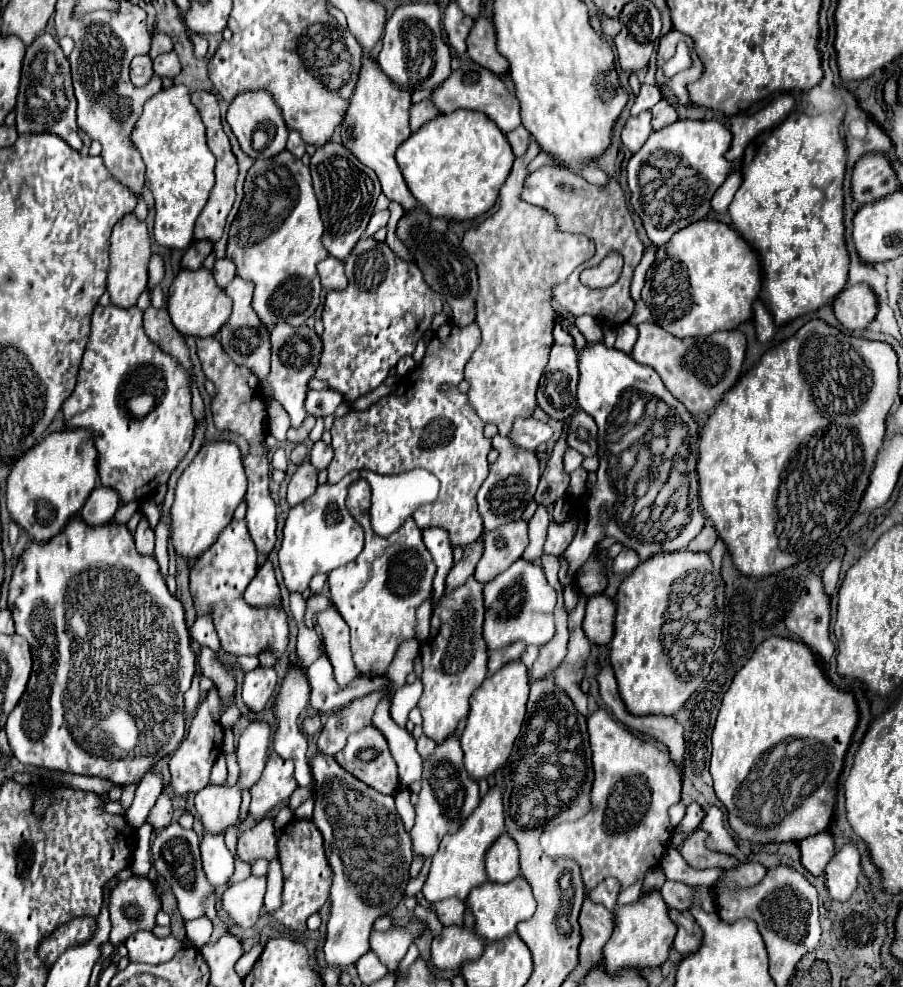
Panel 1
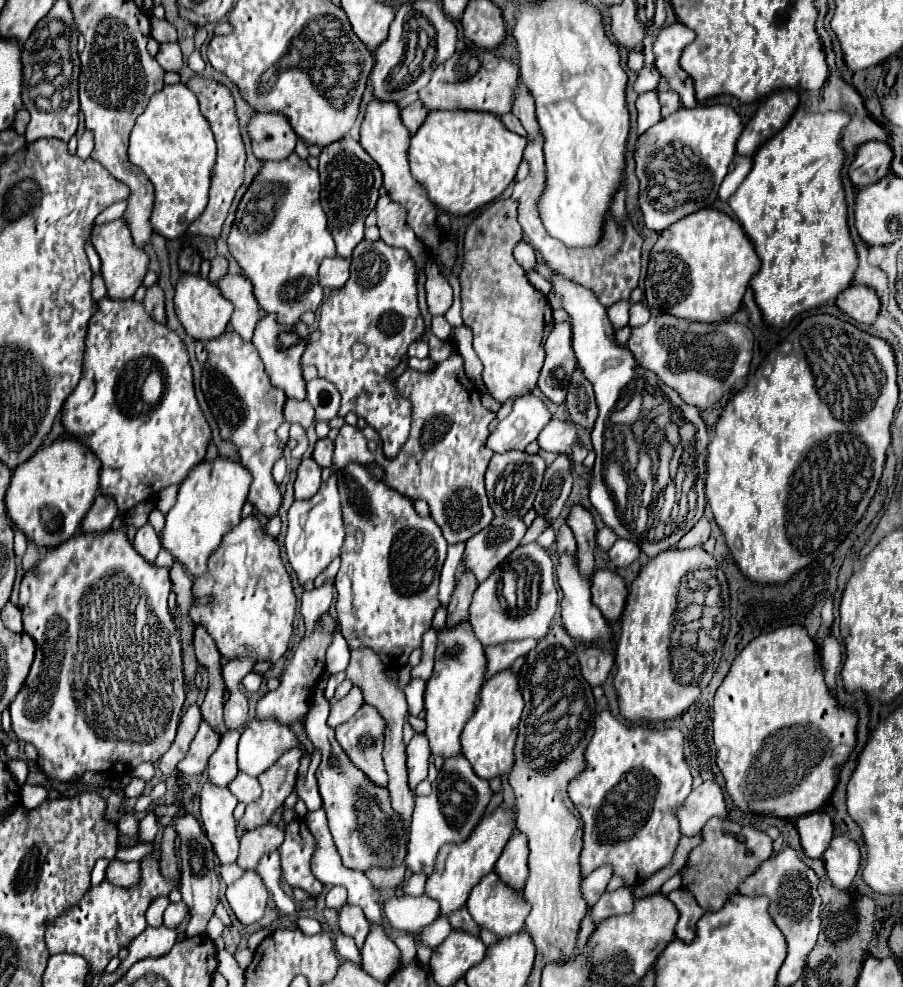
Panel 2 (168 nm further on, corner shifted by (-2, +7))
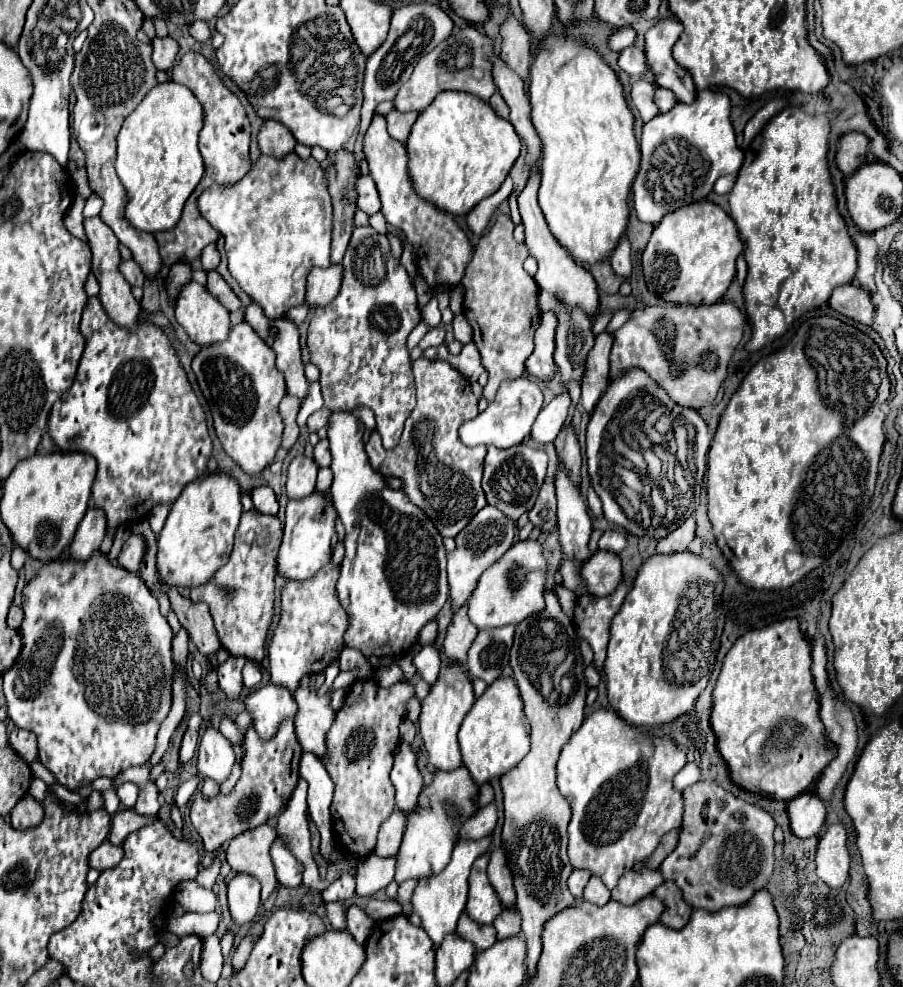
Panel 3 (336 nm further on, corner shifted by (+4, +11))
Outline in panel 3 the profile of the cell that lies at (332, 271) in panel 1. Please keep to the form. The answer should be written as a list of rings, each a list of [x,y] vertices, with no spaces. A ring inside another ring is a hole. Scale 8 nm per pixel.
[[[330,265],[326,269],[314,267],[308,275],[306,305],[308,307],[326,307],[334,295],[338,295],[342,283],[342,265]]]

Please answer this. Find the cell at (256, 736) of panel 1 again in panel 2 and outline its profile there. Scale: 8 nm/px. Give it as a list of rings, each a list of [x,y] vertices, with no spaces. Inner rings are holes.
[[[322,615],[320,621],[322,621],[322,629],[318,631],[318,627],[316,627],[312,631],[312,635],[308,635],[300,641],[292,661],[288,663],[286,671],[282,673],[280,687],[258,701],[256,719],[276,719],[278,723],[290,723],[292,719],[294,721],[304,719],[304,715],[308,711],[308,701],[312,699],[312,693],[314,693],[316,679],[320,677],[320,673],[324,669],[324,653],[326,653],[326,647],[330,645],[330,641],[332,641],[332,629],[334,629],[334,621],[332,621],[330,615]]]

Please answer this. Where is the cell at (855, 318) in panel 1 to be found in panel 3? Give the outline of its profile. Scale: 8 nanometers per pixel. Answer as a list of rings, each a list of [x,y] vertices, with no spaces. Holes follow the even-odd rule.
[[[854,283],[840,285],[834,289],[828,303],[840,315],[846,315],[846,317],[850,317],[862,325],[872,325],[874,305],[870,301],[870,293],[864,291],[862,287],[854,285]]]

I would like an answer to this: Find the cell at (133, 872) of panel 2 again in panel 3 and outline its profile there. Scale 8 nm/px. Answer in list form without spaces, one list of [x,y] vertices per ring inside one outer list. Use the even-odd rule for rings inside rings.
[[[106,839],[106,843],[102,843],[100,847],[96,847],[94,853],[90,853],[88,863],[90,863],[92,869],[104,871],[104,869],[108,869],[108,867],[116,867],[122,857],[124,857],[122,847],[112,845],[112,843]]]

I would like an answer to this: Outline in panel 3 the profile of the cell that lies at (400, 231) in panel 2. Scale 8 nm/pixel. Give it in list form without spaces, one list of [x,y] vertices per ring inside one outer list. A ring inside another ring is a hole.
[[[362,175],[356,185],[358,185],[358,199],[356,199],[358,209],[362,209],[368,215],[378,213],[380,211],[380,197],[378,197],[378,191],[374,187],[372,177],[370,175]]]

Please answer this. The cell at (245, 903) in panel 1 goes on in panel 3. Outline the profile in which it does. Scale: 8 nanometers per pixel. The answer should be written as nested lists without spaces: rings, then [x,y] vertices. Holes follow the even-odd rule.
[[[236,875],[228,883],[228,907],[236,925],[248,925],[260,909],[260,883],[250,875]]]

